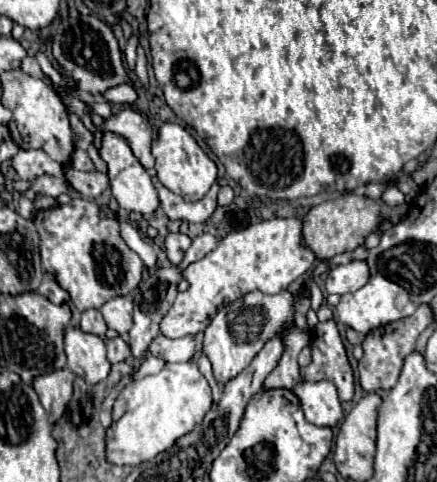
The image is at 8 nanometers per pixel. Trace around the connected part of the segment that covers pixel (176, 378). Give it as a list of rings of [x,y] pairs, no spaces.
[[[196,361],[166,363],[160,373],[130,383],[124,393],[124,409],[106,431],[106,457],[116,465],[140,465],[168,451],[176,439],[190,433],[210,411],[212,391]]]

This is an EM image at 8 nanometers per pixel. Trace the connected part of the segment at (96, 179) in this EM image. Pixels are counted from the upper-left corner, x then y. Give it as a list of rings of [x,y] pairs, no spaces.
[[[68,167],[64,175],[66,175],[66,179],[68,179],[68,183],[72,185],[74,191],[78,191],[80,195],[90,197],[90,199],[100,197],[110,185],[108,183],[108,175],[106,173],[98,173],[98,171],[84,173],[84,171],[78,171],[74,167]]]

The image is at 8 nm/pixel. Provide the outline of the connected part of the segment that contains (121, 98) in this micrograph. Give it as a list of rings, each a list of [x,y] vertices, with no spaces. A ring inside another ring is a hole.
[[[124,85],[124,87],[114,87],[112,91],[106,91],[104,93],[104,99],[110,101],[110,103],[132,105],[138,99],[138,95],[136,95],[136,91],[130,85]]]

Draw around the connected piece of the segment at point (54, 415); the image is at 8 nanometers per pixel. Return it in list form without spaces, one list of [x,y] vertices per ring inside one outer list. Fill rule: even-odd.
[[[68,369],[52,371],[48,375],[34,379],[34,389],[40,397],[42,407],[50,415],[50,423],[54,423],[62,417],[62,413],[72,397],[72,383],[74,383],[74,375]]]

